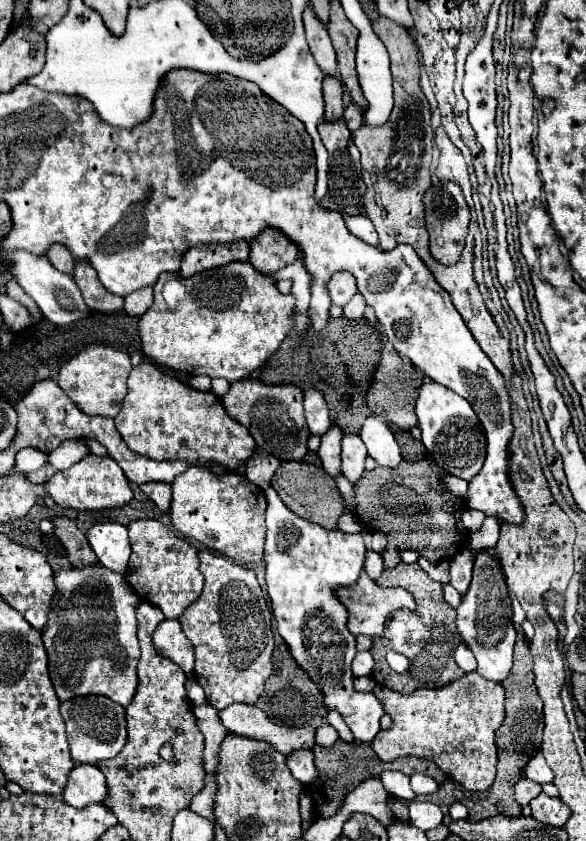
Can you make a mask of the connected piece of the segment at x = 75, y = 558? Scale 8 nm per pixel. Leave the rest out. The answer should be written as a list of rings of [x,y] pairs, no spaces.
[[[60,517],[54,519],[54,535],[64,543],[68,551],[68,559],[74,567],[84,567],[84,565],[96,565],[98,559],[94,559],[94,551],[86,539],[86,533],[76,527],[74,521]]]

